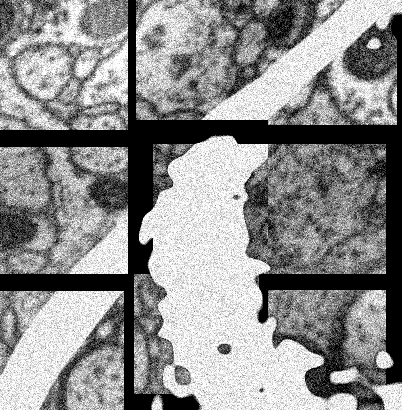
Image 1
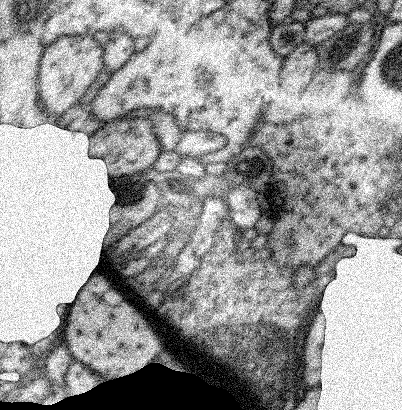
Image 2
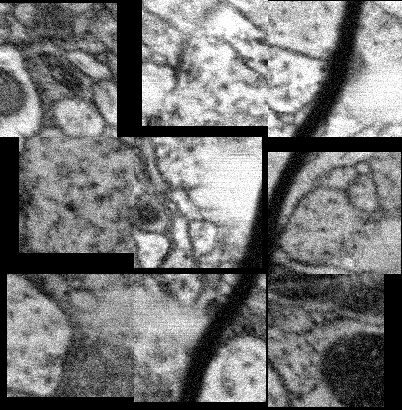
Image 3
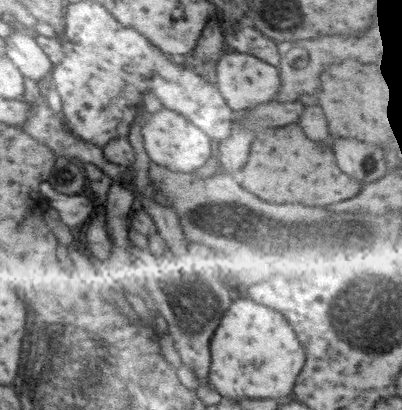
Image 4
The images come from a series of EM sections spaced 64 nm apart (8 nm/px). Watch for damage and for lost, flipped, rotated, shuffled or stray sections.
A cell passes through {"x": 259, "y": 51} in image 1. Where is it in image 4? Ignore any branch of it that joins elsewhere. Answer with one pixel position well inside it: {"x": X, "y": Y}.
{"x": 31, "y": 61}

